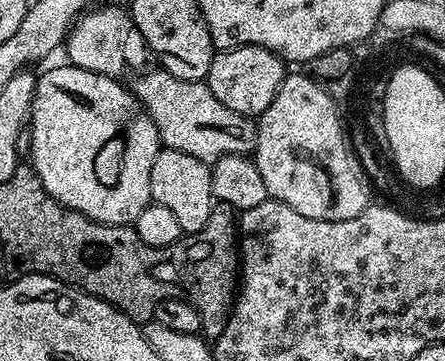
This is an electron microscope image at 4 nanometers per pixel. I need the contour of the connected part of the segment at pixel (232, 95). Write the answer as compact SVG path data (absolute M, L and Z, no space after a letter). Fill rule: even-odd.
M237 46L233 50L214 53L207 85L227 108L246 116L259 116L271 100L275 100L275 92L279 92L286 73L286 63L262 46Z

